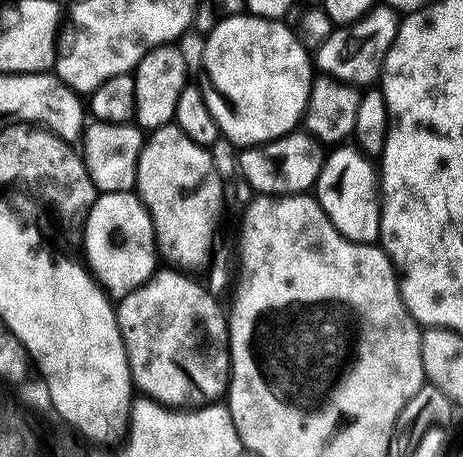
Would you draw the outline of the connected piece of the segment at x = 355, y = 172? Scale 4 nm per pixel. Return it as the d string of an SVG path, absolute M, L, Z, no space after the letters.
M340 145L329 150L316 178L314 194L342 237L355 243L375 244L379 240L380 180L373 160L363 151L352 145Z

